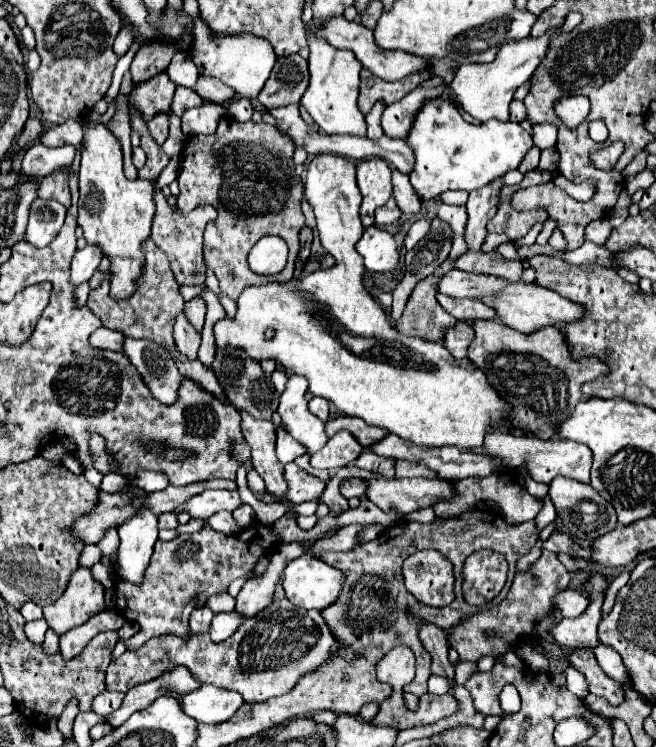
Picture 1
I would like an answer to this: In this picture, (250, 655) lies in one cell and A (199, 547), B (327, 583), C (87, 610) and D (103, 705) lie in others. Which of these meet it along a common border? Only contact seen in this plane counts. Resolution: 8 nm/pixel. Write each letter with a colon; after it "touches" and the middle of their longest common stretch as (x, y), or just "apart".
A: touches (161, 635)
B: touches (301, 607)
C: apart
D: touches (114, 691)

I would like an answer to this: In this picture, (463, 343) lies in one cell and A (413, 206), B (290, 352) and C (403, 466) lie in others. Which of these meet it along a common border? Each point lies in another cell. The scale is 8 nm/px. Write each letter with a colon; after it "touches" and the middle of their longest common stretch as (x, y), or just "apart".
A: apart
B: touches (451, 353)
C: apart

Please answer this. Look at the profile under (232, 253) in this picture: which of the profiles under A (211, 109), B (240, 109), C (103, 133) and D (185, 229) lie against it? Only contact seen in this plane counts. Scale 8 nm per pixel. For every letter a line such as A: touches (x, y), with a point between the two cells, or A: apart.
A: touches (207, 133)
B: touches (238, 121)
C: touches (180, 166)
D: touches (205, 225)

